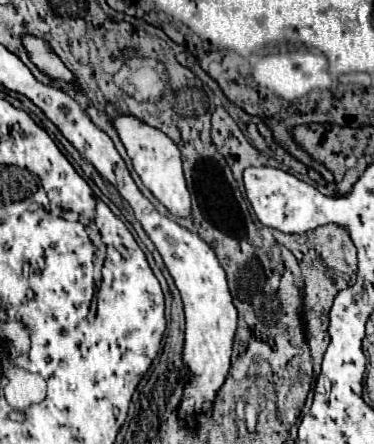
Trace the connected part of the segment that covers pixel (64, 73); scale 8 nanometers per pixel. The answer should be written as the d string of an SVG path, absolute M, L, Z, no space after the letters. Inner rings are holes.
M24 37L22 39L26 51L30 53L32 61L38 65L38 69L42 69L46 75L50 75L52 79L64 79L64 81L74 81L74 75L64 67L64 63L58 59L58 55L52 53L52 49L46 45L44 39L40 37Z

